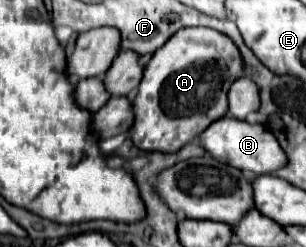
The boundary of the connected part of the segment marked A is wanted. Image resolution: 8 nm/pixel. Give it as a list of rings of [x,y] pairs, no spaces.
[[[182,28],[180,32],[176,32],[176,36],[172,36],[162,48],[152,54],[150,62],[144,68],[138,94],[132,98],[132,144],[144,152],[178,152],[184,144],[188,144],[204,128],[208,128],[212,120],[226,116],[226,92],[232,80],[236,80],[238,76],[242,76],[242,60],[240,52],[236,52],[236,46],[228,40],[228,36],[212,32],[210,28]]]

